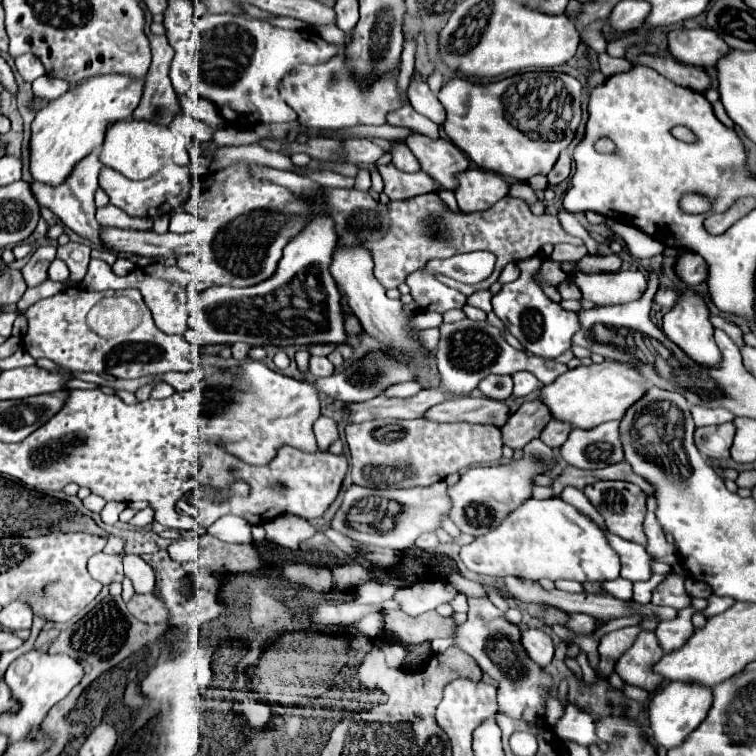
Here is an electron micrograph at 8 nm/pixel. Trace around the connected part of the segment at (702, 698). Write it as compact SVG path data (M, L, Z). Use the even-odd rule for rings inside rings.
M669 683L661 691L657 691L649 705L649 727L653 731L653 739L657 745L665 749L673 749L685 741L685 737L697 729L697 725L705 719L705 713L711 705L711 689L705 685L683 685L683 683Z

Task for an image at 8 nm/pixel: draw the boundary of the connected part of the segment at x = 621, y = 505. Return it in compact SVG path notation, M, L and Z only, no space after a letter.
M597 481L587 485L583 491L605 517L607 529L611 529L611 533L645 545L645 493L637 485L627 481Z

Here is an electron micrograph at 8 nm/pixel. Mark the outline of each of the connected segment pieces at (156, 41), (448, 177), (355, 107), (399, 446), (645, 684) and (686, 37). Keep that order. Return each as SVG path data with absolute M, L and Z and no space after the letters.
M149 33L153 63L145 79L145 91L139 107L133 111L133 119L157 121L159 125L169 125L173 113L179 113L179 101L169 79L169 63L173 59L173 47L165 35Z
M411 135L407 141L413 155L419 159L421 169L431 175L435 181L439 181L445 189L451 189L457 185L455 173L465 171L469 167L469 161L461 149L457 149L447 139L431 139L425 135Z
M343 53L335 55L325 65L301 65L285 77L281 83L281 97L293 111L299 115L299 121L307 129L345 129L353 125L381 125L385 123L385 115L389 111L399 109L401 97L395 87L397 69L393 73L387 73L377 85L373 85L371 91L363 93L361 87L351 77L349 69L345 67Z
M377 419L361 425L347 425L351 451L351 479L361 487L429 487L449 473L479 463L501 459L501 431L495 425L475 423L433 423L425 419Z
M641 631L635 643L617 659L615 673L625 683L643 687L649 693L653 693L661 683L661 677L657 677L657 673L653 673L649 665L661 659L661 655L663 655L663 649L657 641L657 635L653 631Z
M707 27L697 29L673 29L667 35L669 53L685 65L693 67L713 67L723 53L729 51L729 45L717 37Z

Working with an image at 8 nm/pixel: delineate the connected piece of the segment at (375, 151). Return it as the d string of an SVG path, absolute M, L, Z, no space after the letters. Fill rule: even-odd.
M347 139L343 145L347 163L375 163L385 153L369 139Z

